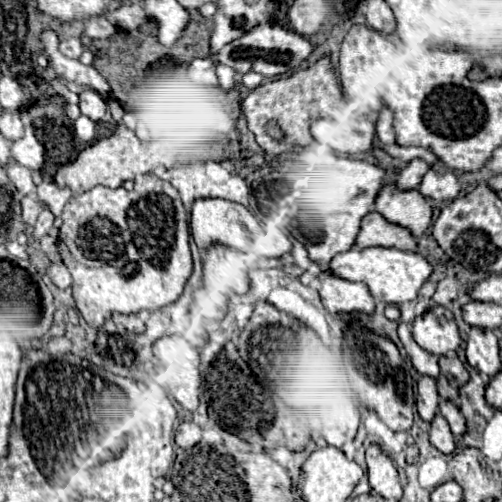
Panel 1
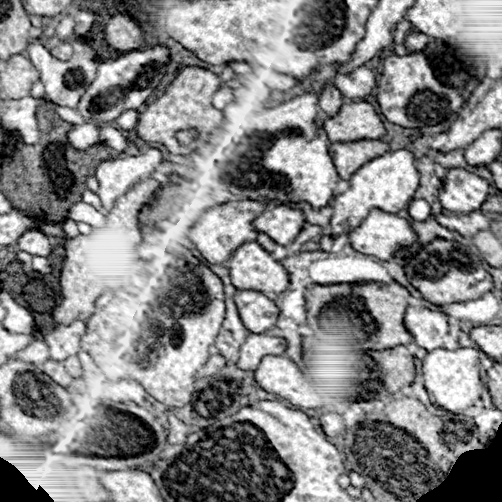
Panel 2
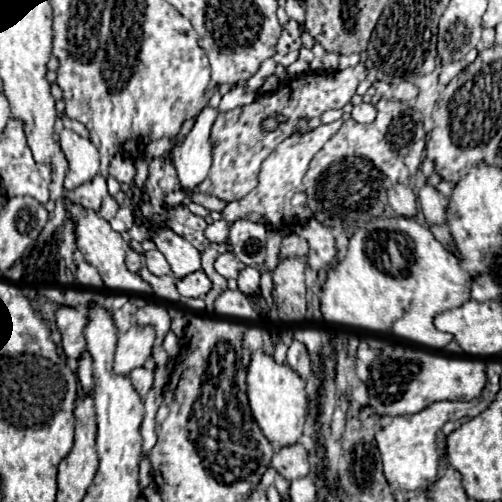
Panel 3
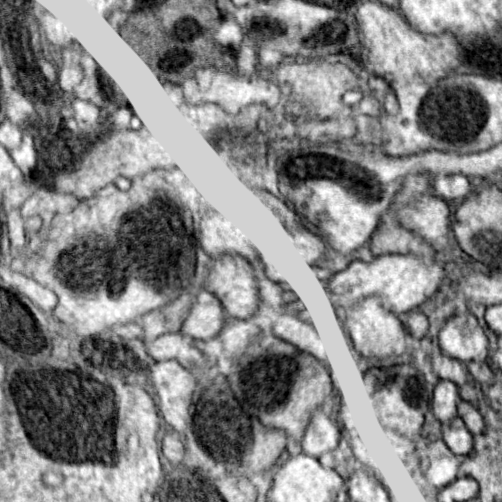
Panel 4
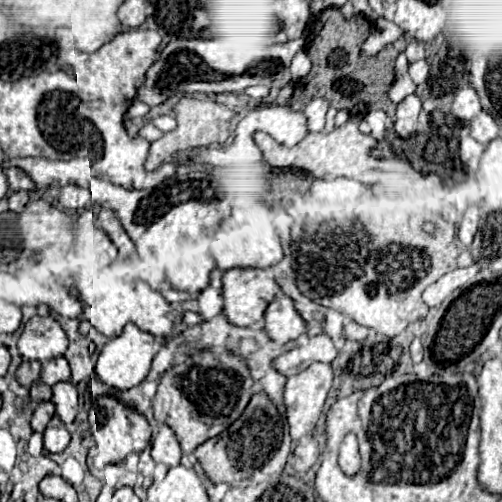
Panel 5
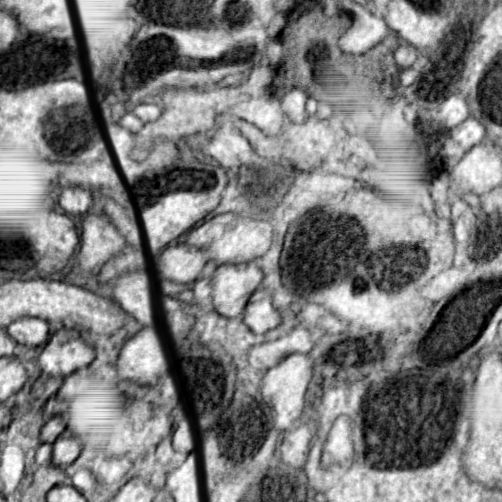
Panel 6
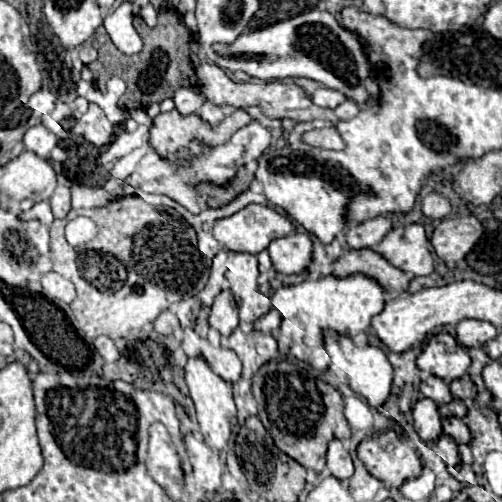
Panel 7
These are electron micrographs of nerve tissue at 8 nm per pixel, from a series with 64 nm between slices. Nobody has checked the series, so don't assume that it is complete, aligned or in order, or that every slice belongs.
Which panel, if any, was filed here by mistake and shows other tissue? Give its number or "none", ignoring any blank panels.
3

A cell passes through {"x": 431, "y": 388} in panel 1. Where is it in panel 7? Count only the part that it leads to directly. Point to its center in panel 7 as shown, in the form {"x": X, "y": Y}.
{"x": 428, "y": 420}

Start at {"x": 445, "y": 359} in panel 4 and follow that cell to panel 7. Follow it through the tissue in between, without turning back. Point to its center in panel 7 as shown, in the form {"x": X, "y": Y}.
{"x": 433, "y": 388}

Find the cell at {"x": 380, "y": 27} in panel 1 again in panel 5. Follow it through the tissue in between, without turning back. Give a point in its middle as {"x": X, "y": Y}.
{"x": 132, "y": 12}

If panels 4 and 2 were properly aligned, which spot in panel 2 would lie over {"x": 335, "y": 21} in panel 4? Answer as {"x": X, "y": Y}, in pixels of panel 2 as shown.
{"x": 154, "y": 52}

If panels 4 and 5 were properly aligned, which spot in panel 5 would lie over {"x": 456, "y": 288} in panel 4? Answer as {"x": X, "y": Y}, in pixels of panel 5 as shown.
{"x": 50, "y": 289}

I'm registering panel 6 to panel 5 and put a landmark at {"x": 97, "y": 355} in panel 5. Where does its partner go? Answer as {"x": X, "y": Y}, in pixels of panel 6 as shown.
{"x": 127, "y": 342}

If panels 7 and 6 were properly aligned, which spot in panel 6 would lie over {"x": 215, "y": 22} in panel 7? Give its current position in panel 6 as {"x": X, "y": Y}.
{"x": 251, "y": 24}

